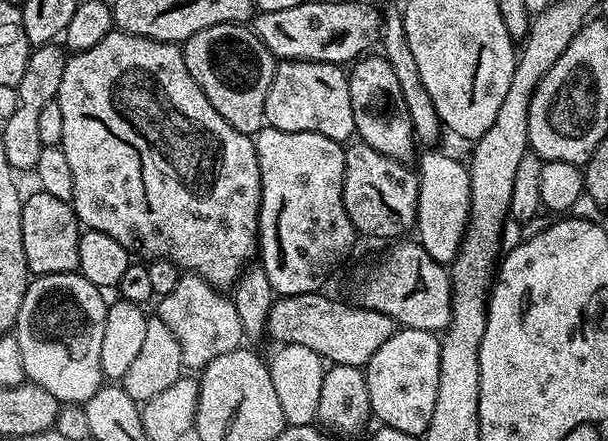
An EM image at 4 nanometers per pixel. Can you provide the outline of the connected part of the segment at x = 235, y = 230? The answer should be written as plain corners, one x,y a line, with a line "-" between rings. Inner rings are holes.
115,28
108,36
104,36
104,40
100,40
100,44
71,53
67,57
64,80
60,80
56,101
60,104
60,113
64,115
61,148
72,168
72,205
79,223
88,230
108,232
112,240
120,240
120,244
124,244
124,248
135,255
145,256
150,260
169,258
183,271
200,275
209,286
233,287
253,259
250,257
259,253
258,213
262,195
260,164
256,160
253,137
236,132
236,128
232,128
232,124
228,124
228,120
224,120
224,116
220,116
220,112
216,112
216,108
208,104
208,96
204,96
200,84
192,80
192,72
188,72
184,64
181,45
157,42
144,36
132,36

